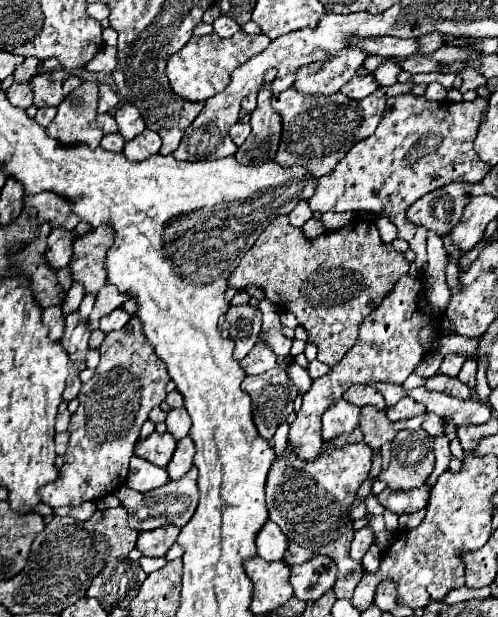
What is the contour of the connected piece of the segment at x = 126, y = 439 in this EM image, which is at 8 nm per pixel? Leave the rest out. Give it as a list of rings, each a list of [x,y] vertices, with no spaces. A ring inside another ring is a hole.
[[[131,319],[121,331],[107,333],[101,345],[101,361],[91,381],[81,387],[79,409],[71,415],[69,447],[59,477],[41,487],[41,501],[49,507],[81,505],[83,501],[97,501],[111,495],[125,483],[133,445],[139,441],[141,425],[147,421],[149,411],[161,405],[167,397],[167,383],[171,381],[167,367],[155,355],[143,335],[141,321]]]

